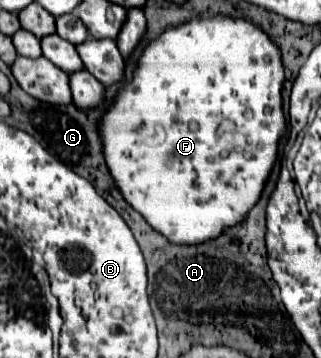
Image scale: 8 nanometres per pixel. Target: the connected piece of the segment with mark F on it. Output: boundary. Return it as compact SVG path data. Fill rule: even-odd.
M214 16L214 20L190 20L190 24L184 24L182 28L168 28L158 40L154 40L144 50L140 64L134 72L132 84L126 86L116 96L116 104L104 114L100 122L104 156L110 174L116 182L116 188L122 192L126 202L130 202L134 210L138 210L146 218L150 226L154 226L158 232L164 232L164 236L174 244L200 244L202 240L220 236L224 226L240 224L242 218L250 212L252 204L256 204L256 200L260 198L264 182L276 160L278 140L284 134L284 114L280 98L282 82L284 82L284 72L282 72L280 52L260 28L250 28L250 24L242 24L242 20L230 20L224 16ZM222 118L234 122L236 132L218 132Z

